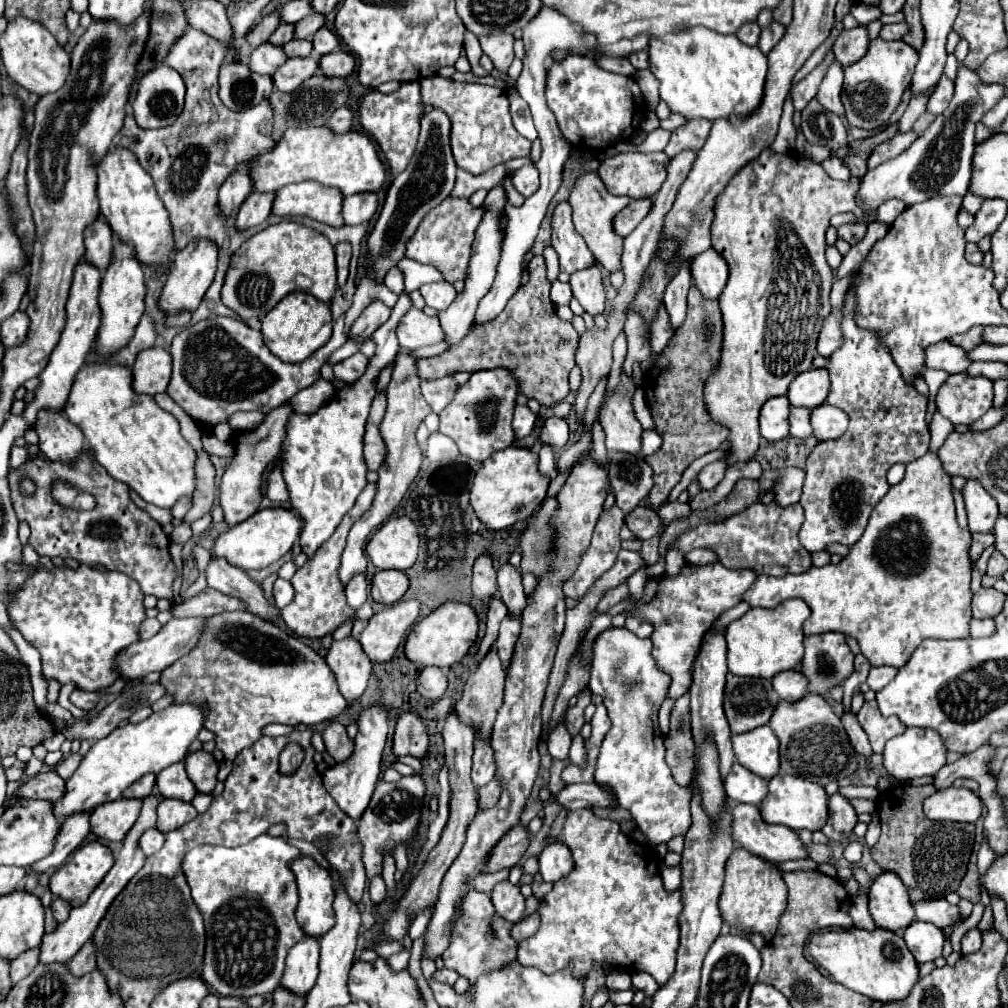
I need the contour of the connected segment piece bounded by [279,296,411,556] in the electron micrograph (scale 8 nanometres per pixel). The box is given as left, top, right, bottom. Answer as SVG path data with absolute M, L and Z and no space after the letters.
M399 296L391 318L387 324L383 324L375 334L371 336L377 344L377 350L373 358L369 360L369 366L365 374L355 380L353 384L343 386L335 392L335 396L321 406L317 412L311 414L291 414L285 426L285 440L281 444L281 470L283 478L289 490L289 502L291 508L299 514L303 520L299 544L309 554L313 554L337 528L343 514L347 514L355 498L363 492L367 480L367 466L363 460L363 436L365 436L365 422L369 416L371 402L375 398L375 384L383 368L393 364L399 342L395 338L395 326L399 318L411 308L411 300L407 296Z

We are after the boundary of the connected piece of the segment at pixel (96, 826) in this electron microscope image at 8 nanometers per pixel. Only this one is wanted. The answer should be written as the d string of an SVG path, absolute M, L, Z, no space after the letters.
M119 798L115 802L105 802L97 806L91 816L91 832L97 834L101 840L119 842L125 838L129 828L135 824L135 818L139 816L141 800L127 800Z

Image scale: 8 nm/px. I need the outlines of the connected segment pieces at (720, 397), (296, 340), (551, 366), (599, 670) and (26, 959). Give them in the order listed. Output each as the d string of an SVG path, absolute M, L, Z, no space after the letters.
M765 148L755 160L747 162L715 198L715 216L711 224L713 248L729 264L729 282L719 298L723 310L723 358L705 386L705 404L709 414L729 428L731 462L749 460L759 448L759 410L773 398L787 394L789 384L811 368L817 354L817 338L823 320L831 312L829 292L833 268L825 260L825 232L833 214L855 212L855 190L859 180L833 180L827 172L803 158L799 152L777 154Z
M291 292L287 294L267 316L261 320L263 322L263 340L265 346L283 362L303 362L309 358L315 350L327 344L331 338L331 310L329 304L317 300L315 296L307 292Z
M535 256L529 266L529 282L511 296L503 314L479 330L473 328L455 350L447 350L433 358L421 358L419 376L423 380L437 380L461 370L477 372L487 368L507 368L519 382L519 392L527 398L535 398L543 406L553 406L567 398L569 372L575 366L575 346L579 336L571 322L563 322L557 316L549 298L549 288L545 260L543 256Z
M611 626L603 630L593 644L595 658L591 666L589 688L593 694L603 698L611 718L611 730L601 742L595 780L597 784L611 786L615 790L619 806L633 814L649 844L657 846L689 830L691 790L681 788L673 780L671 770L663 760L665 746L663 734L659 734L657 712L667 698L671 676L657 666L651 650L651 638L639 638L627 628Z
M39 948L29 950L29 954L21 954L19 958L15 958L15 962L11 962L11 982L17 984L25 976L29 976L35 970L37 962L39 962Z

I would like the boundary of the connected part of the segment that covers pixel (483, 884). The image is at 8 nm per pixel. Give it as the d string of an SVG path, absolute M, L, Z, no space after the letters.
M503 869L499 872L482 874L468 880L469 886L479 892L484 892L488 895L491 894L495 884L508 878L510 869Z

